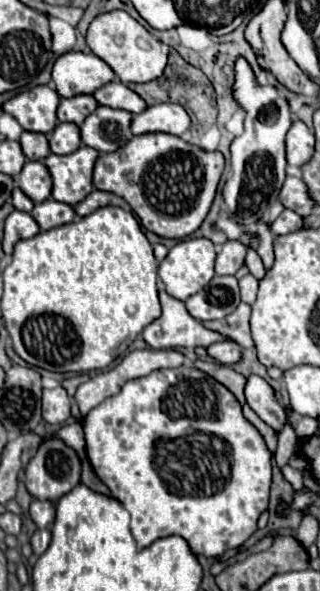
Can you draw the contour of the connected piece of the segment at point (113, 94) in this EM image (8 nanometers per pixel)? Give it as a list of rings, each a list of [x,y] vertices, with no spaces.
[[[118,79],[96,89],[94,97],[100,105],[106,105],[112,109],[124,109],[128,113],[142,113],[146,109],[146,103],[132,89],[128,89],[124,83],[120,83]]]

